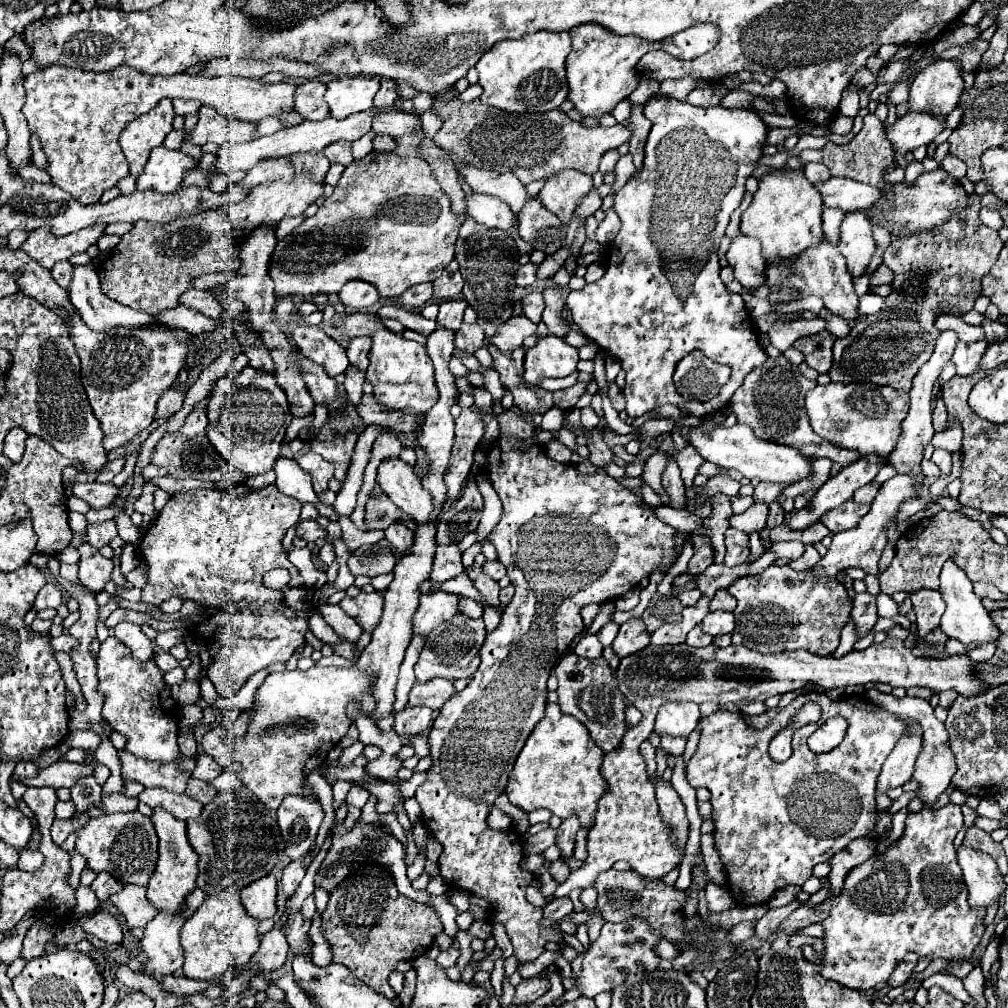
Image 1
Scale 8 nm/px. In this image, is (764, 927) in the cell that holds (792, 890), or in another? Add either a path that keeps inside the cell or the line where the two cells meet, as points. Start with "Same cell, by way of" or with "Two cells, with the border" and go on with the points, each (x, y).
Two cells, with the border (769, 909), (772, 909), (772, 907), (784, 907), (784, 905), (788, 905), (788, 903), (792, 903), (794, 899), (797, 899)

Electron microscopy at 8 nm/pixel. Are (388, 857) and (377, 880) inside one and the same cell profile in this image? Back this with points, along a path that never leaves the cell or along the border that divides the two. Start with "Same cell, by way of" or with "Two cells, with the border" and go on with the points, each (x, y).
Two cells, with the border (350, 877), (357, 874), (357, 872), (365, 870), (365, 868), (379, 867), (388, 872), (389, 876), (392, 876), (393, 884), (402, 894)

